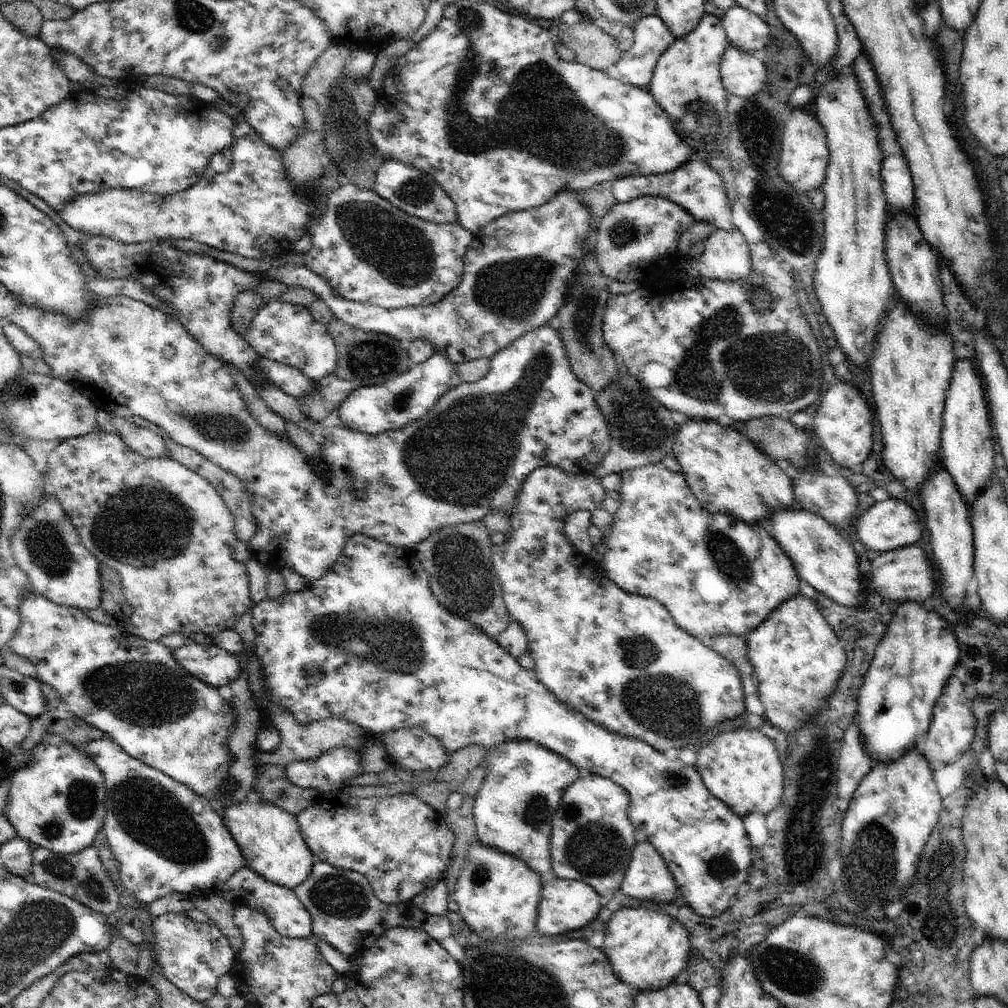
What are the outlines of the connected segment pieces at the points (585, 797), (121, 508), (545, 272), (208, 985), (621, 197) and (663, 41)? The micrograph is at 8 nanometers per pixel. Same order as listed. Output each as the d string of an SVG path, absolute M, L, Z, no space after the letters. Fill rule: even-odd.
M594 773L578 778L565 790L550 835L551 869L556 877L585 882L607 900L614 898L639 839L627 813L629 800L622 786Z
M94 430L82 438L61 441L60 445L47 456L47 470L43 474L43 480L45 482L44 488L52 492L58 499L64 514L70 518L72 526L78 531L80 542L86 546L86 550L94 554L102 565L108 565L118 572L123 592L133 610L130 618L124 624L124 629L126 628L128 632L131 632L130 634L136 634L136 636L149 641L160 641L162 636L174 633L204 634L216 638L223 630L233 629L238 618L246 612L251 612L255 607L256 604L250 598L246 563L237 562L232 558L238 542L236 534L234 534L236 523L232 512L228 510L228 506L224 504L210 482L206 482L205 478L198 476L196 472L186 468L183 464L164 456L156 459L144 458L141 454L132 452L116 434L106 434L106 432Z
M566 190L550 198L548 202L530 210L509 212L483 226L476 234L466 251L462 282L448 296L427 307L409 306L406 308L385 309L378 305L368 306L362 302L352 302L334 294L332 286L314 274L306 265L301 267L293 262L266 272L272 281L282 282L291 288L308 288L330 307L338 321L344 321L354 328L397 338L403 345L424 340L430 342L434 352L444 354L450 362L462 364L479 358L492 358L499 350L510 346L522 334L546 326L557 316L578 278L578 268L588 256L586 241L592 228L590 206L582 202L582 191Z
M166 912L153 920L153 934L155 940L152 948L157 956L156 963L162 966L163 978L198 1003L212 999L213 995L217 993L220 978L232 970L236 961L235 951L220 930L206 922L194 922L184 913Z
M690 159L682 164L678 170L664 174L650 174L650 176L630 175L613 182L613 195L616 203L632 202L642 196L659 196L667 198L682 206L695 222L710 222L717 230L738 230L732 220L732 208L726 194L724 180L720 174L706 162Z
M648 15L634 26L634 44L611 67L614 77L633 87L648 86L658 58L676 42L666 22L658 15Z

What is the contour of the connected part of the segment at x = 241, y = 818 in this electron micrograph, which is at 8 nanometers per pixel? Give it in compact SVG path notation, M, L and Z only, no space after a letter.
M250 799L247 803L229 805L224 812L224 822L240 847L246 866L266 881L293 890L310 875L316 858L302 838L298 819L290 812L266 801Z

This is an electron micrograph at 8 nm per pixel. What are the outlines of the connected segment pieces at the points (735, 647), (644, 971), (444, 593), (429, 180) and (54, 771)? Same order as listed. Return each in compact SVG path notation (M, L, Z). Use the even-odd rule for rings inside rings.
M726 634L726 636L714 636L707 641L712 650L722 654L726 660L730 660L740 674L742 690L745 694L758 695L758 679L755 678L754 666L750 664L746 637L737 637Z
M622 908L607 922L602 952L610 961L612 972L620 982L639 992L664 990L683 970L690 954L688 930L671 914L652 912L644 908Z
M492 510L480 521L434 530L426 540L414 547L416 558L428 573L431 592L436 600L446 610L450 610L450 614L466 618L492 639L498 638L512 621L506 610L502 586L491 560L491 535L494 531L502 532L507 538L512 532L506 512Z
M396 160L382 161L376 172L372 191L392 206L420 219L435 223L456 223L458 220L456 205L444 189L429 174L424 174L414 166Z
M44 734L42 742L36 744L33 750L30 762L22 770L11 772L12 784L3 815L10 820L22 840L38 844L56 854L78 854L85 848L92 847L96 834L103 828L107 813L106 788L100 768L92 758L84 756L78 747L66 742L59 734Z

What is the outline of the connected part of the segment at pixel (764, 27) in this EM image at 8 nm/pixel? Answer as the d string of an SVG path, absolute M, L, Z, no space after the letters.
M738 4L729 8L721 18L732 46L748 54L766 48L772 38L771 28L764 19Z

